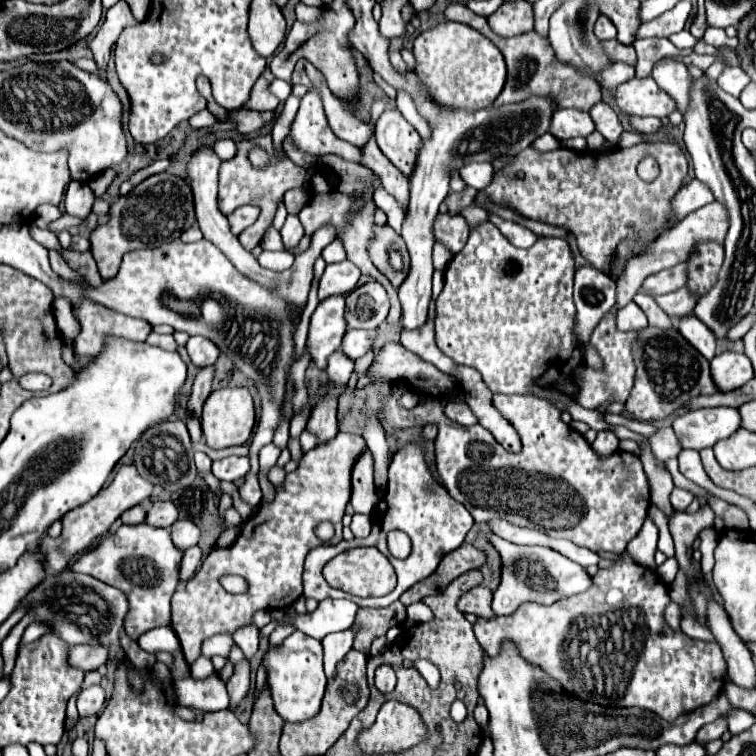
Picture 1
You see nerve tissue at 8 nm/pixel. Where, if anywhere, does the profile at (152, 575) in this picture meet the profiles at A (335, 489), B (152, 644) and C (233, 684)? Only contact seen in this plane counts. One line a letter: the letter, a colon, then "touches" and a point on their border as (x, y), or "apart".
A: touches (169, 604)
B: touches (151, 628)
C: apart

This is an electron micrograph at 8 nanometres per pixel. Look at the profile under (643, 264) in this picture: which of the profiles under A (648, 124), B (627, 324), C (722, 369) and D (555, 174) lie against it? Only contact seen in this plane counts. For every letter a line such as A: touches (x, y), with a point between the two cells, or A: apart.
A: apart
B: touches (624, 305)
C: apart
D: touches (656, 234)

